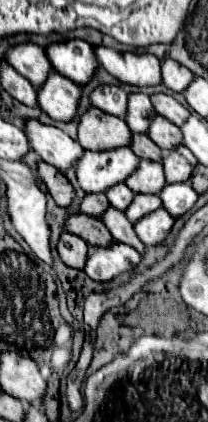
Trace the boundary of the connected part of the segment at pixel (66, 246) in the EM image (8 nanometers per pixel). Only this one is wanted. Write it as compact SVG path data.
M63 233L59 239L59 245L57 245L57 251L65 265L79 269L79 271L85 269L89 245L81 237L75 237L73 233Z

